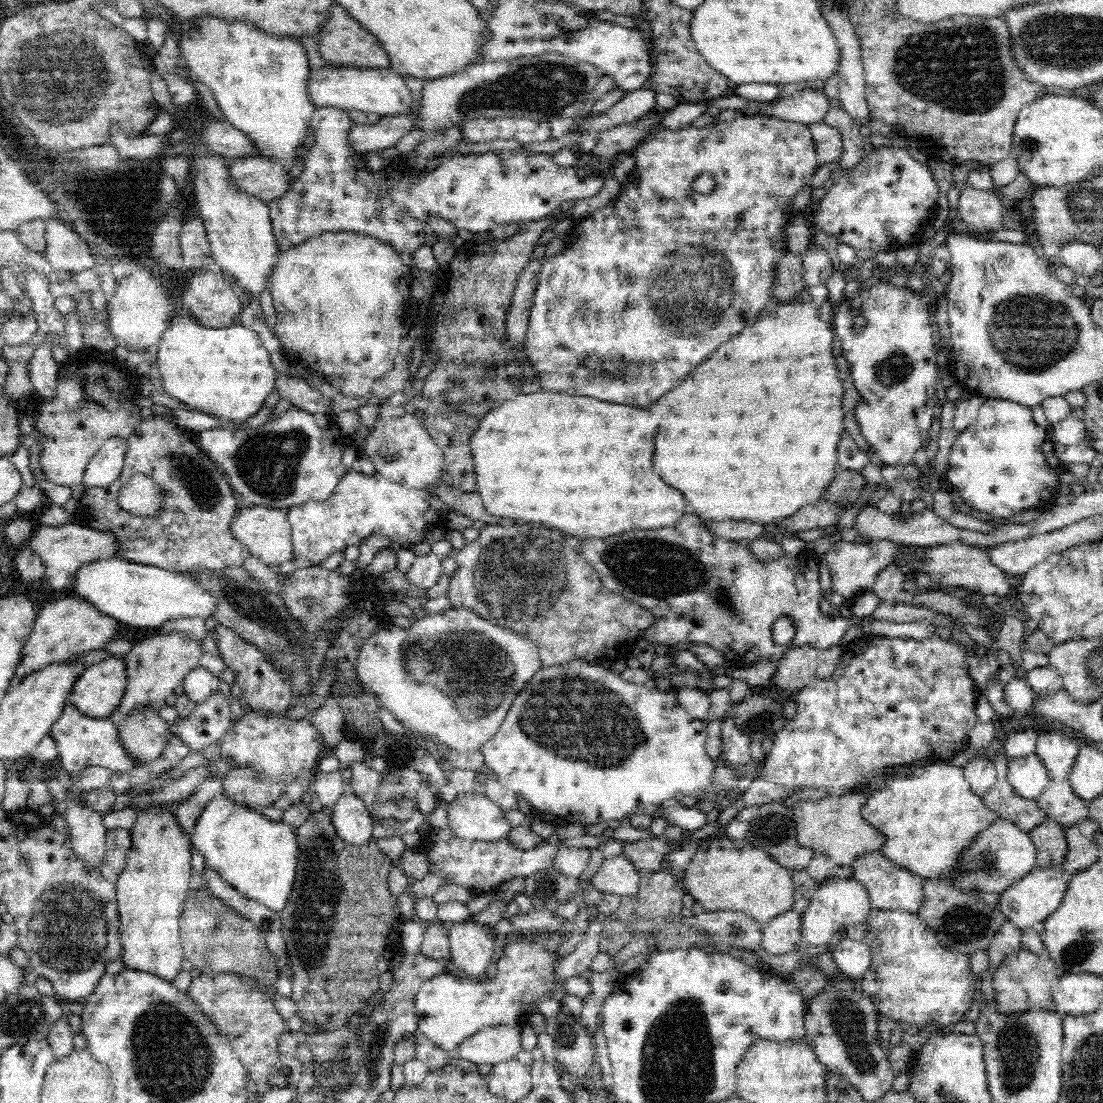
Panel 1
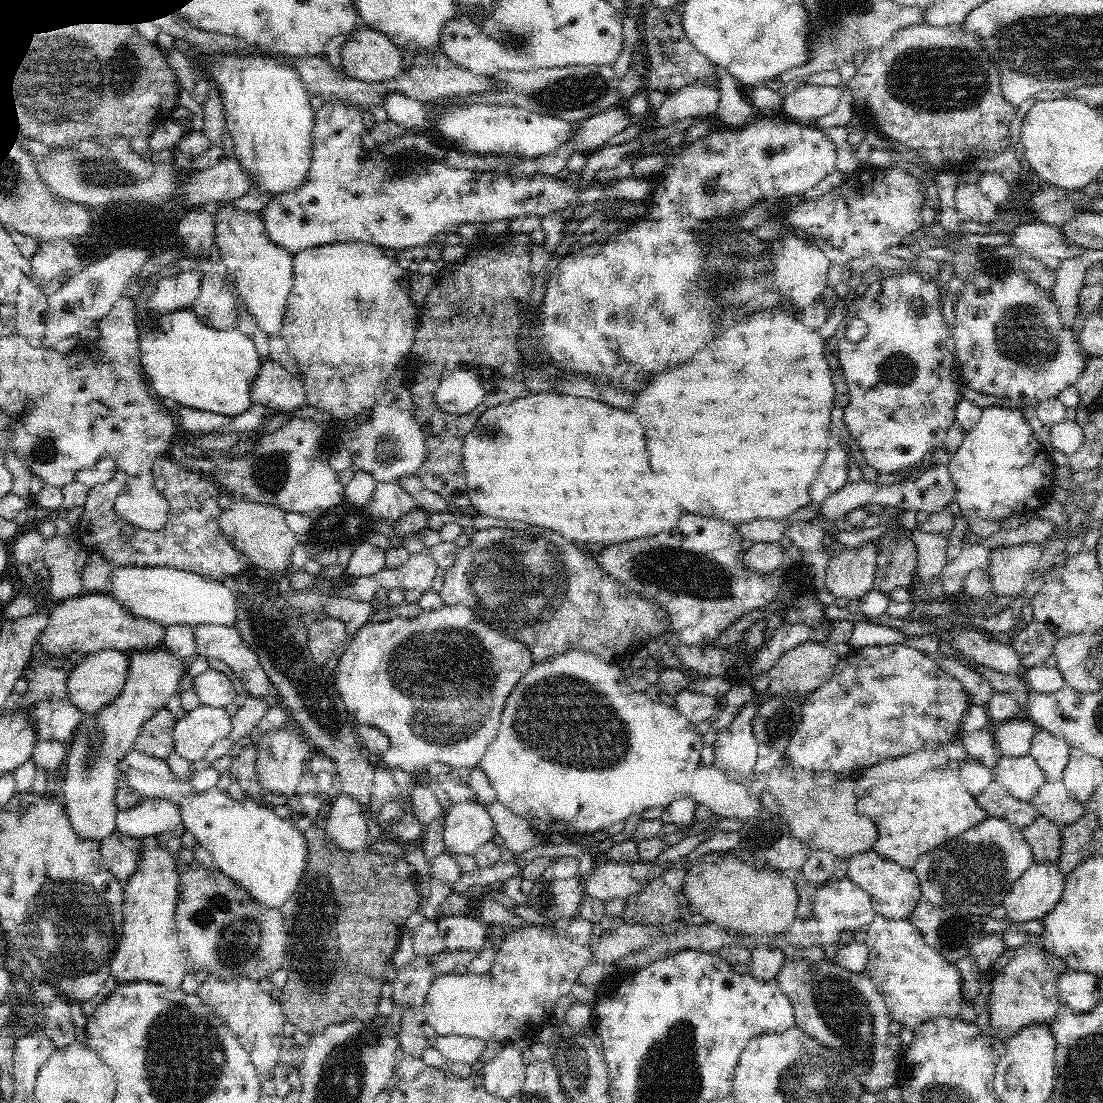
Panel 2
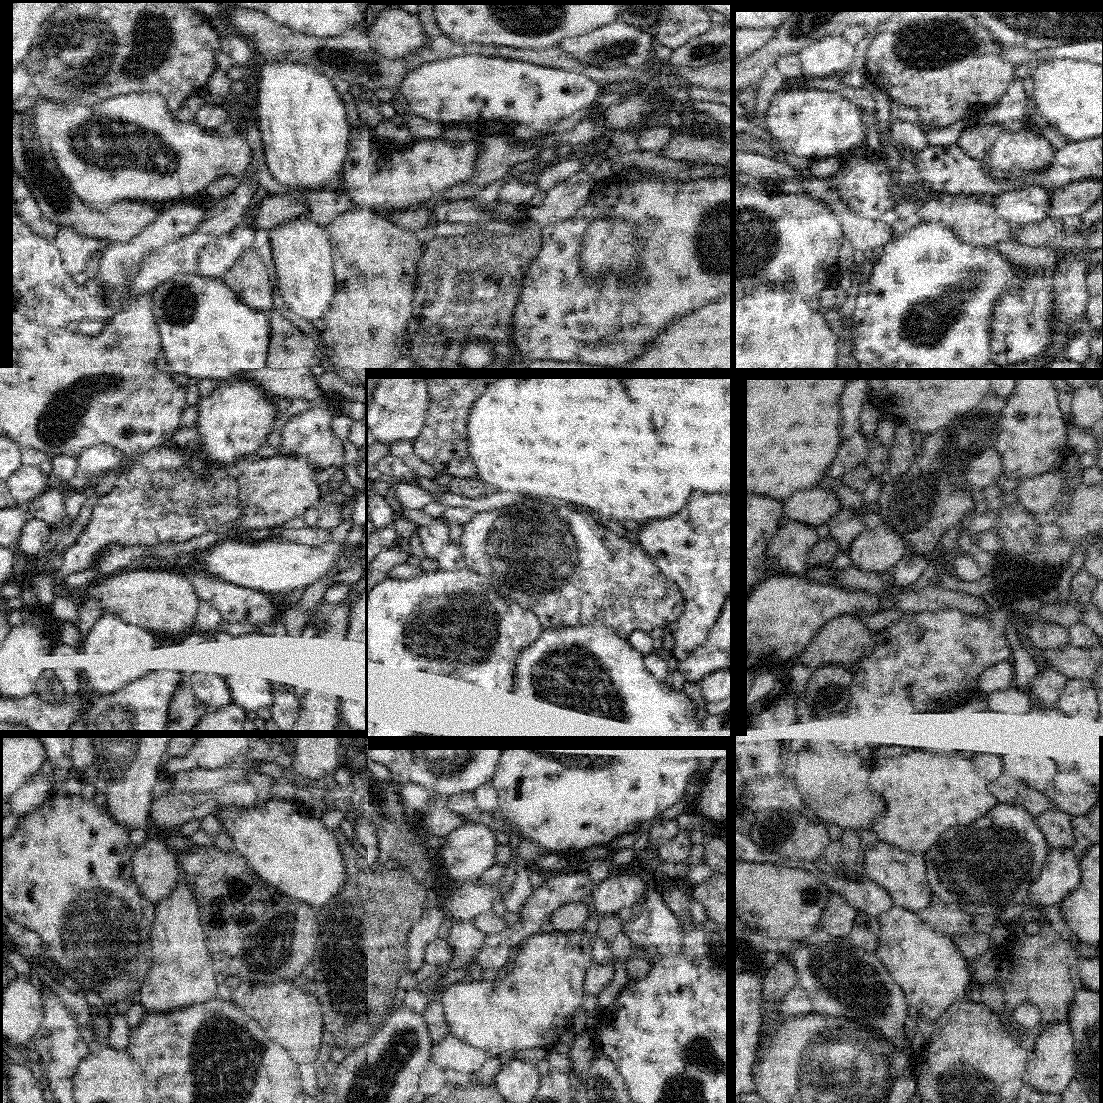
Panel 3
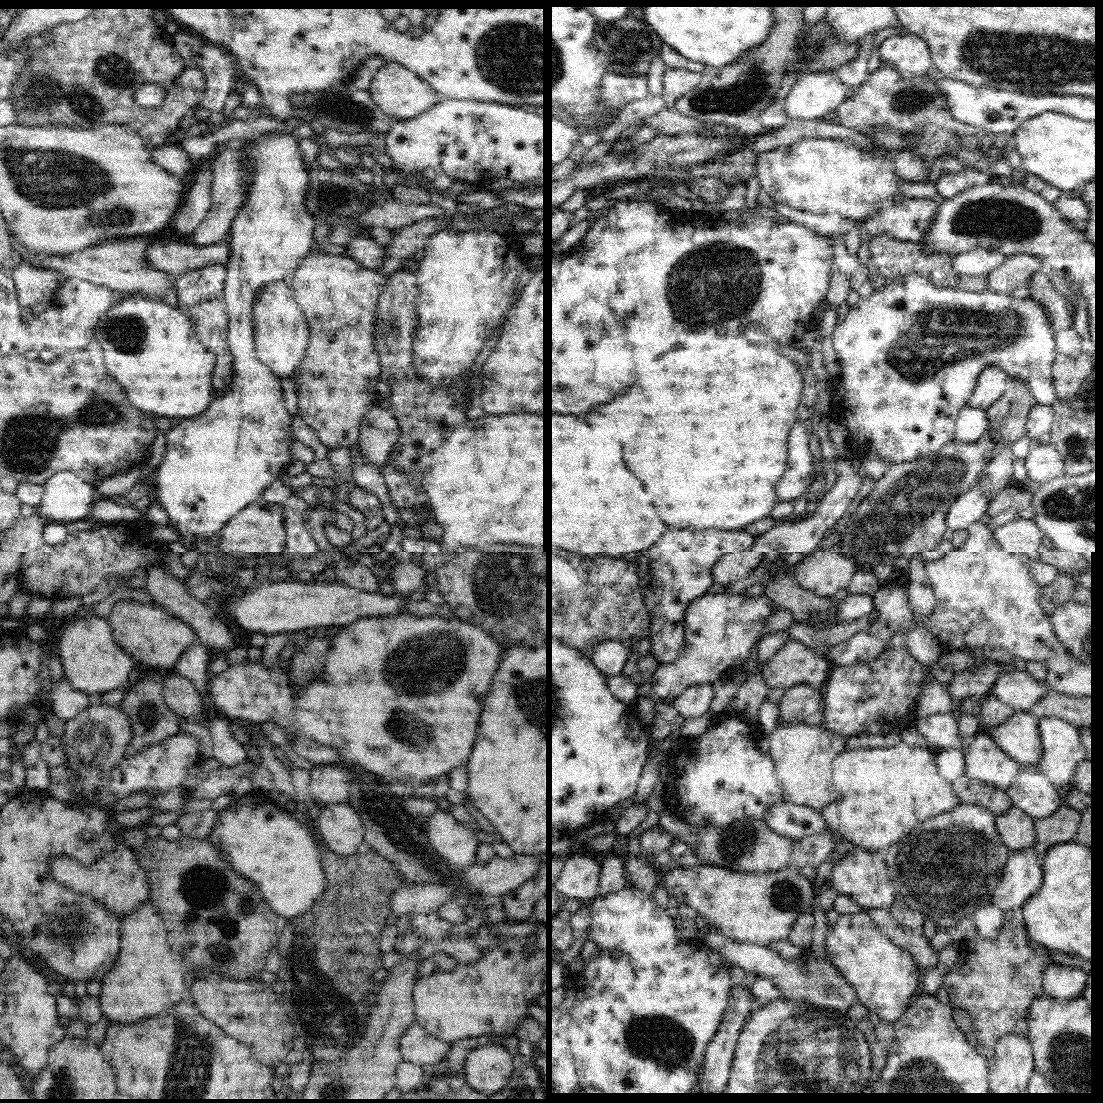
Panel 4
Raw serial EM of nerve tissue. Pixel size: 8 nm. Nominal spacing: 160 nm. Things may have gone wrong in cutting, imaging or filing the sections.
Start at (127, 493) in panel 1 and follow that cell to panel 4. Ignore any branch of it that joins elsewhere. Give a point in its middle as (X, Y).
(26, 420)

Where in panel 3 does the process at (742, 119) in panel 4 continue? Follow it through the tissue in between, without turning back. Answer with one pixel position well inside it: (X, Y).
(720, 44)

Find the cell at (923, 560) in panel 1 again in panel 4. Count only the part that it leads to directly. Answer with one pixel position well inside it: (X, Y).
(1059, 552)

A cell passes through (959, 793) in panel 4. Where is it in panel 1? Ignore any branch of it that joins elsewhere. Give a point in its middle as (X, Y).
(1026, 814)

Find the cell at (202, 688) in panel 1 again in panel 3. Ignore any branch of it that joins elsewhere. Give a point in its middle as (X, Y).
(250, 689)

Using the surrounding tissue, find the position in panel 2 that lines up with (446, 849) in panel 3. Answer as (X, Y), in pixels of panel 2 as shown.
(432, 836)

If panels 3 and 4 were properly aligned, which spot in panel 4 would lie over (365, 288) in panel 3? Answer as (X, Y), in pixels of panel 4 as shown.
(326, 333)

